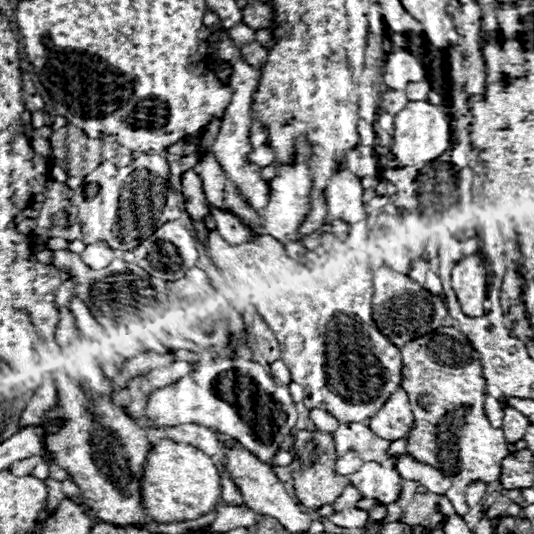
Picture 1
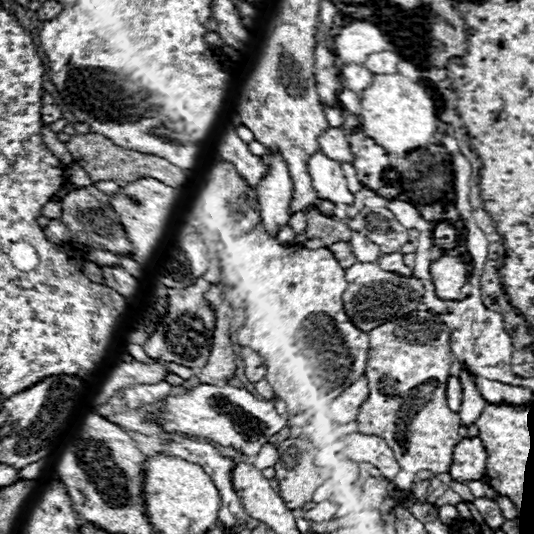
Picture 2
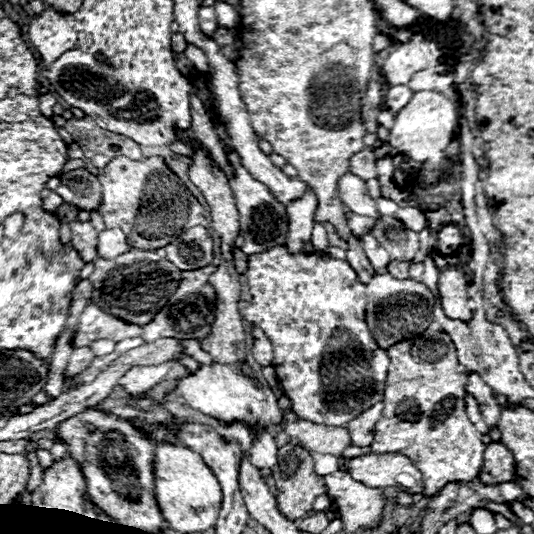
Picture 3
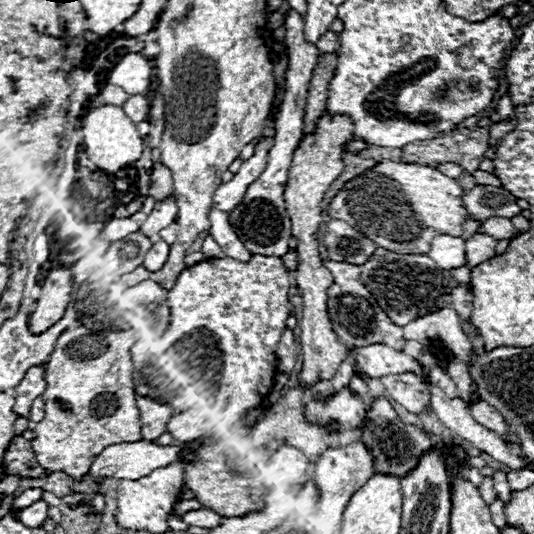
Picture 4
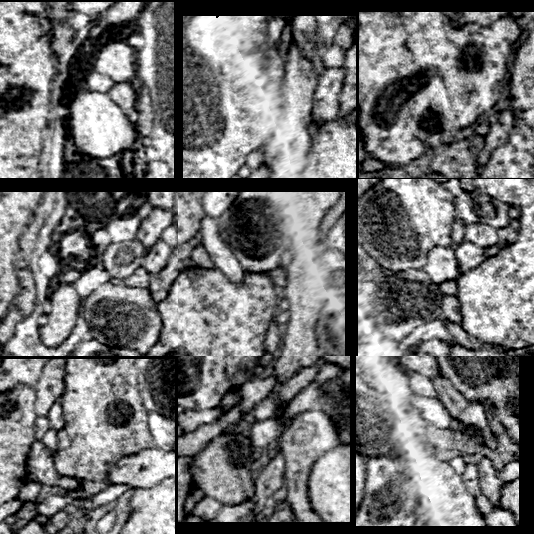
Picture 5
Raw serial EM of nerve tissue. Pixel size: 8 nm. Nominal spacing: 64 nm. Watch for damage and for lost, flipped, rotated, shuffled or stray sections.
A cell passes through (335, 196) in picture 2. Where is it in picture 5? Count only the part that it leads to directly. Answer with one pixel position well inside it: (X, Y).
(158, 220)

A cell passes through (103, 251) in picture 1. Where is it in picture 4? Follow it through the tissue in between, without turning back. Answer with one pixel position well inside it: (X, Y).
(447, 250)

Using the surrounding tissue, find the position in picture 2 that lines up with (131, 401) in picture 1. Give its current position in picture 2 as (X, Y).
(115, 407)

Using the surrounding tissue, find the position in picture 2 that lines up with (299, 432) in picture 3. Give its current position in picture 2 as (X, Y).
(298, 431)

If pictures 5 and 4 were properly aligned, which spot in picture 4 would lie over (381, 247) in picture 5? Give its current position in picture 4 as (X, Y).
(380, 232)

